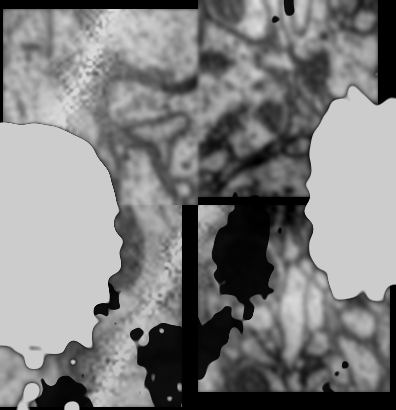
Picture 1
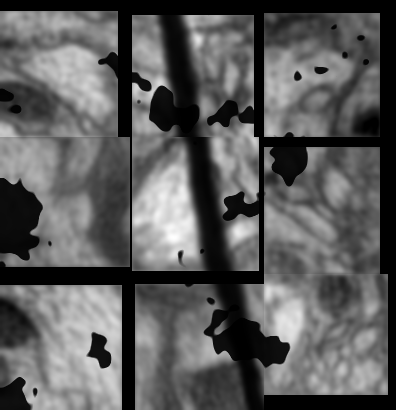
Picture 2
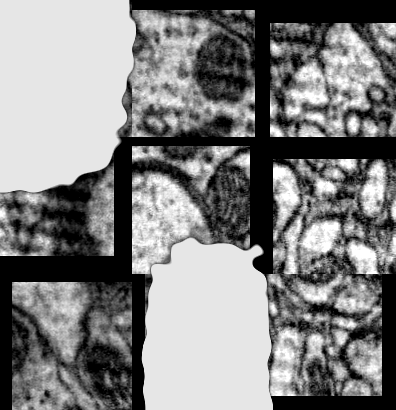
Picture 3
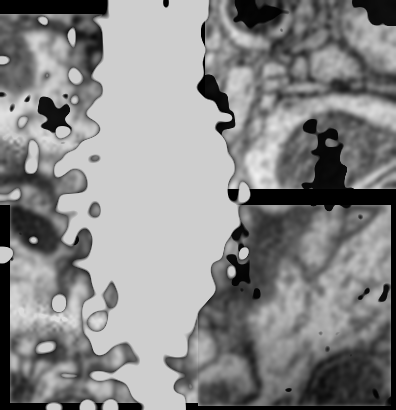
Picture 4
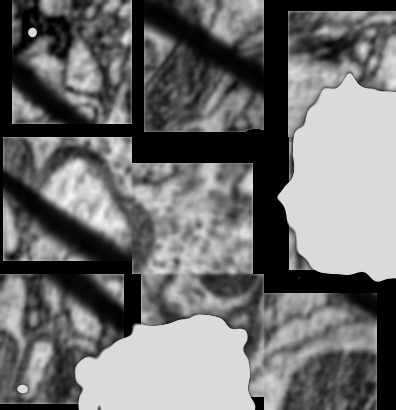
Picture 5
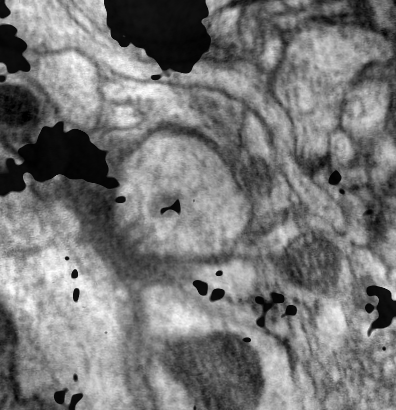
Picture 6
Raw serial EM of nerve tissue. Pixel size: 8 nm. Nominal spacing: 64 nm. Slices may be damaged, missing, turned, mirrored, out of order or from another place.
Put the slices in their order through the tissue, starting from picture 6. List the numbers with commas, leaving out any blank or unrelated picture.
6, 2, 1, 4, 3, 5

